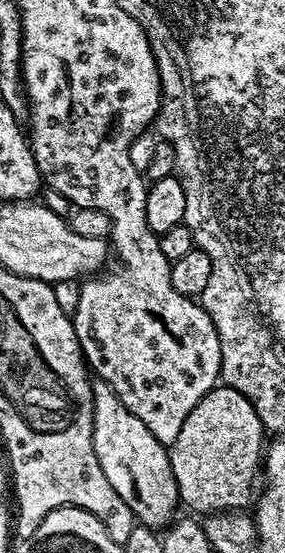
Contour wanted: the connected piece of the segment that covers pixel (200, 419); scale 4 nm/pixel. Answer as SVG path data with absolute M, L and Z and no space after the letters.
M216 384L189 411L189 419L181 423L181 435L169 446L179 500L192 509L188 509L192 514L243 511L256 500L265 440L263 421L250 400L254 401L246 393Z

